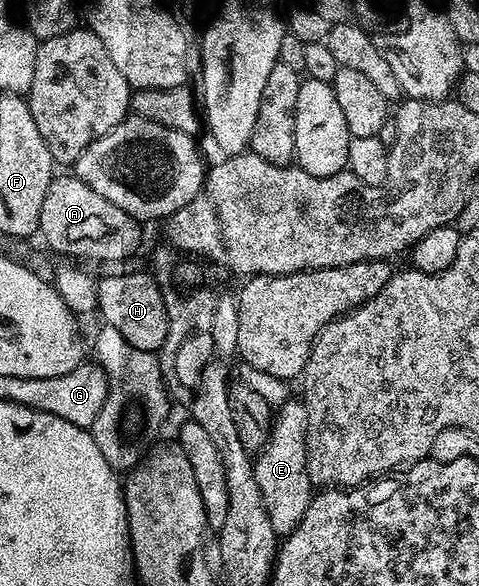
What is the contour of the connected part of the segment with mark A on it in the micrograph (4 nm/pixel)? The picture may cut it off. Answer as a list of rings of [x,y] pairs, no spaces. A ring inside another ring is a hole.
[[[75,175],[53,176],[50,187],[46,187],[38,233],[56,253],[69,253],[72,259],[89,257],[93,263],[128,259],[140,245],[140,229],[141,222],[122,207],[114,207],[110,199],[102,199],[98,191],[90,191]]]

